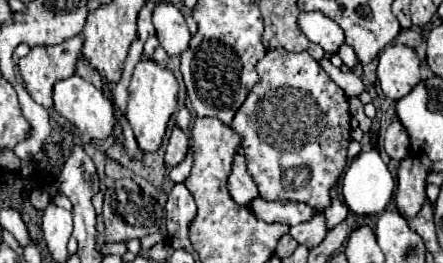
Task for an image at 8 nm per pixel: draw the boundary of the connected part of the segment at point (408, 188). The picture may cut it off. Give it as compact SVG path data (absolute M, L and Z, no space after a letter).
M413 155L405 157L397 169L397 189L395 189L395 205L407 219L415 217L423 207L427 195L427 167Z

